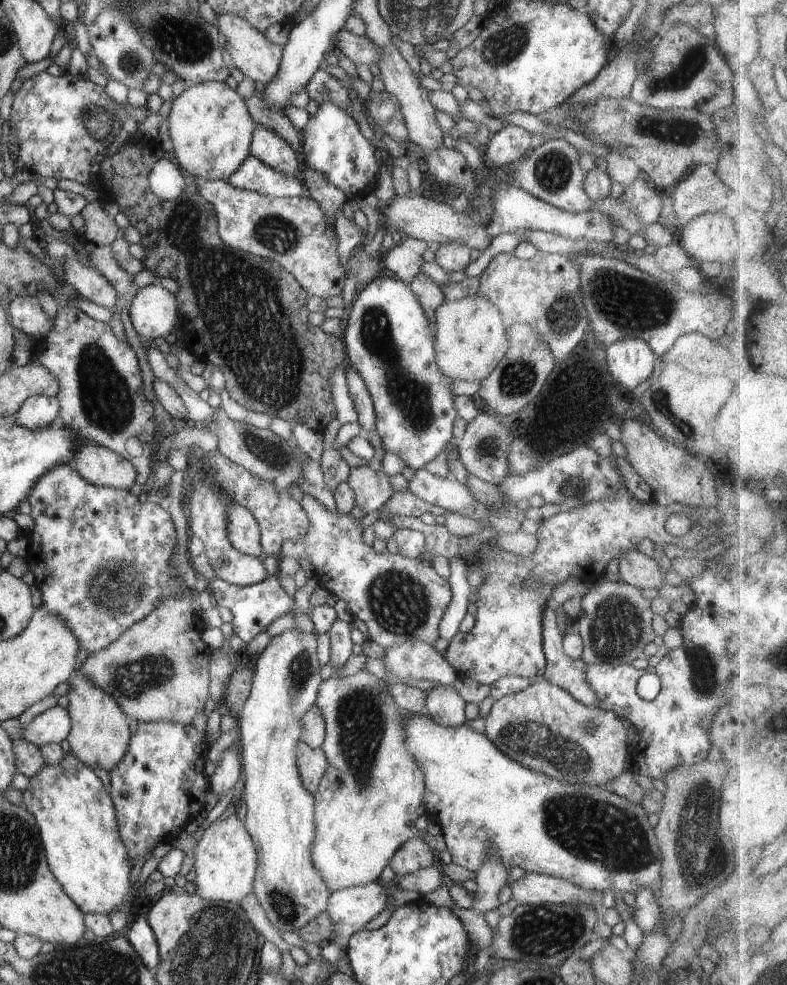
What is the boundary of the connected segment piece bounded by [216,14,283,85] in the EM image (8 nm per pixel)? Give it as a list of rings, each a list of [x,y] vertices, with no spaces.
[[[217,14],[216,22],[218,33],[226,40],[226,54],[234,62],[234,66],[247,78],[266,85],[280,70],[283,48],[266,40],[264,33],[256,31],[248,22],[236,14]]]

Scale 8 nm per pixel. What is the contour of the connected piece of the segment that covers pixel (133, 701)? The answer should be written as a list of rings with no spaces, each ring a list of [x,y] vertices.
[[[170,558],[170,572],[174,584],[180,586],[180,592],[172,592],[162,598],[160,604],[142,620],[132,624],[115,642],[100,652],[92,652],[80,667],[82,676],[92,680],[96,688],[112,696],[128,720],[136,720],[138,724],[148,722],[170,722],[170,724],[193,724],[194,717],[205,708],[210,698],[209,664],[213,651],[204,644],[201,634],[205,631],[203,619],[193,610],[194,595],[191,588],[182,579]]]

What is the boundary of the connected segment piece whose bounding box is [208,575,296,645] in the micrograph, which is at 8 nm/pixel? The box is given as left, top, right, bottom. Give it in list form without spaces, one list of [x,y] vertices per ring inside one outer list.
[[[279,576],[266,578],[253,586],[237,586],[221,579],[208,581],[208,591],[213,596],[216,606],[221,605],[232,613],[232,628],[236,636],[248,645],[258,634],[266,632],[269,626],[278,618],[290,613],[294,614],[295,598],[284,590]]]

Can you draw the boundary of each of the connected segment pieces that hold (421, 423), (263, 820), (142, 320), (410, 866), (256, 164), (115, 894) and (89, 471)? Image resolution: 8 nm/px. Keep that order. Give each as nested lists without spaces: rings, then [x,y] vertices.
[[[389,277],[376,278],[355,295],[352,310],[346,316],[342,338],[346,361],[356,368],[374,402],[376,432],[383,448],[400,454],[406,467],[416,471],[425,469],[441,452],[450,449],[455,439],[454,421],[458,417],[452,385],[436,364],[435,322],[428,320],[408,284]]]
[[[286,630],[272,638],[268,647],[251,664],[254,672],[252,689],[244,702],[237,722],[239,727],[241,766],[244,778],[243,801],[246,802],[246,830],[254,840],[258,854],[258,868],[253,893],[264,909],[270,924],[282,932],[297,933],[312,920],[326,911],[331,896],[318,868],[312,864],[312,851],[316,840],[316,796],[304,788],[300,768],[296,762],[296,748],[302,736],[302,716],[316,704],[320,684],[320,662],[317,656],[317,634]]]
[[[155,282],[136,294],[130,308],[130,319],[143,341],[166,339],[179,319],[177,307],[175,294]]]
[[[412,838],[396,850],[389,865],[396,875],[406,876],[438,863],[434,848],[430,848],[421,838]]]
[[[248,156],[244,164],[228,178],[228,184],[244,191],[254,191],[270,197],[296,197],[306,193],[302,179],[297,176],[284,176],[255,158]]]
[[[72,752],[64,754],[64,758],[52,766],[44,766],[42,772],[29,778],[28,786],[22,791],[22,806],[34,816],[36,826],[44,846],[48,868],[68,897],[84,914],[102,914],[109,917],[116,912],[126,912],[133,919],[134,901],[141,893],[134,894],[138,882],[132,882],[132,858],[128,856],[128,848],[118,832],[116,808],[107,788],[104,788],[94,770],[82,764]]]
[[[84,444],[69,466],[90,484],[130,491],[136,483],[134,466],[120,454],[100,444]]]

